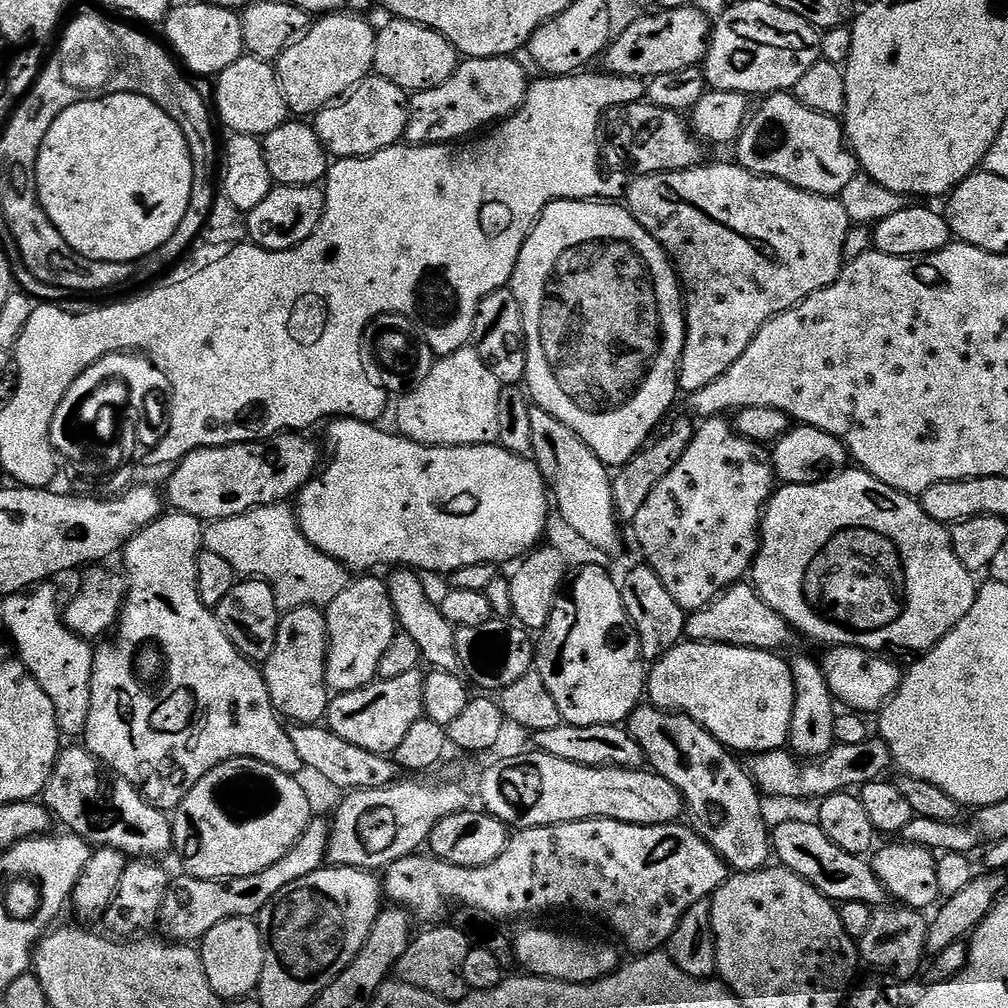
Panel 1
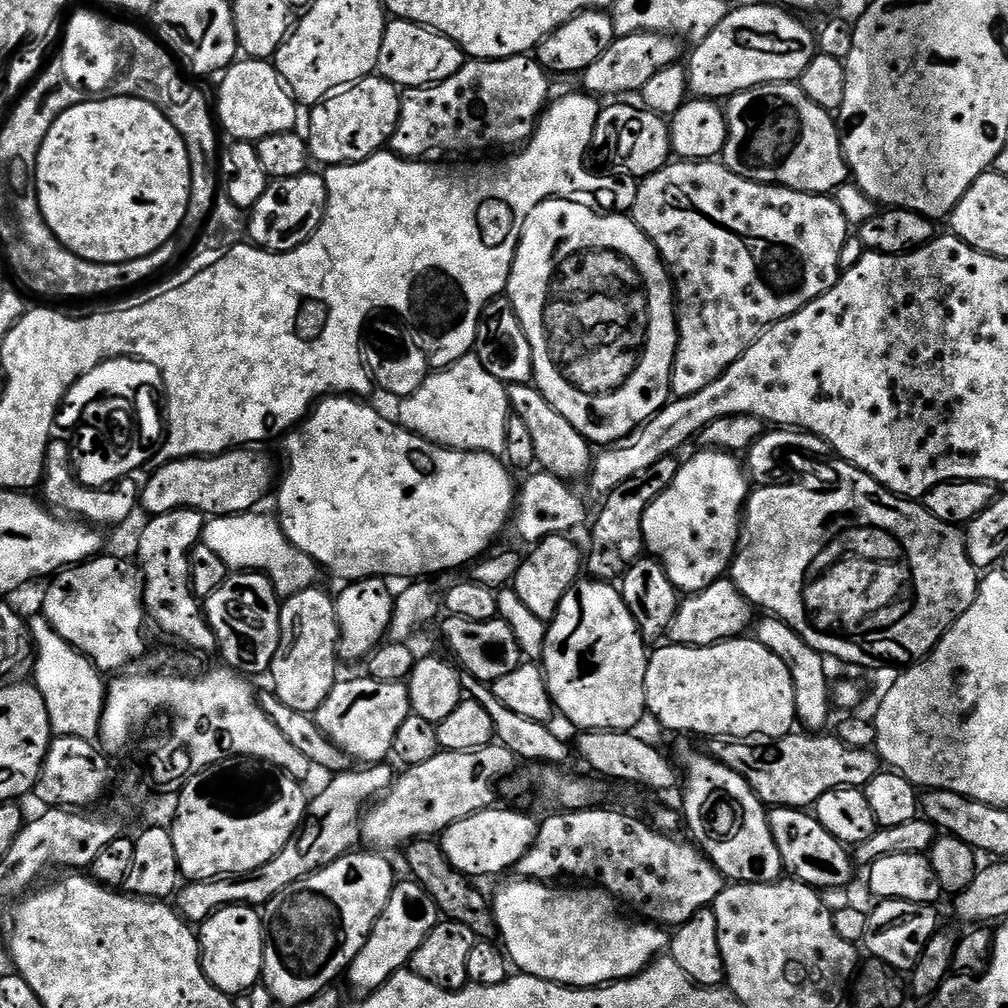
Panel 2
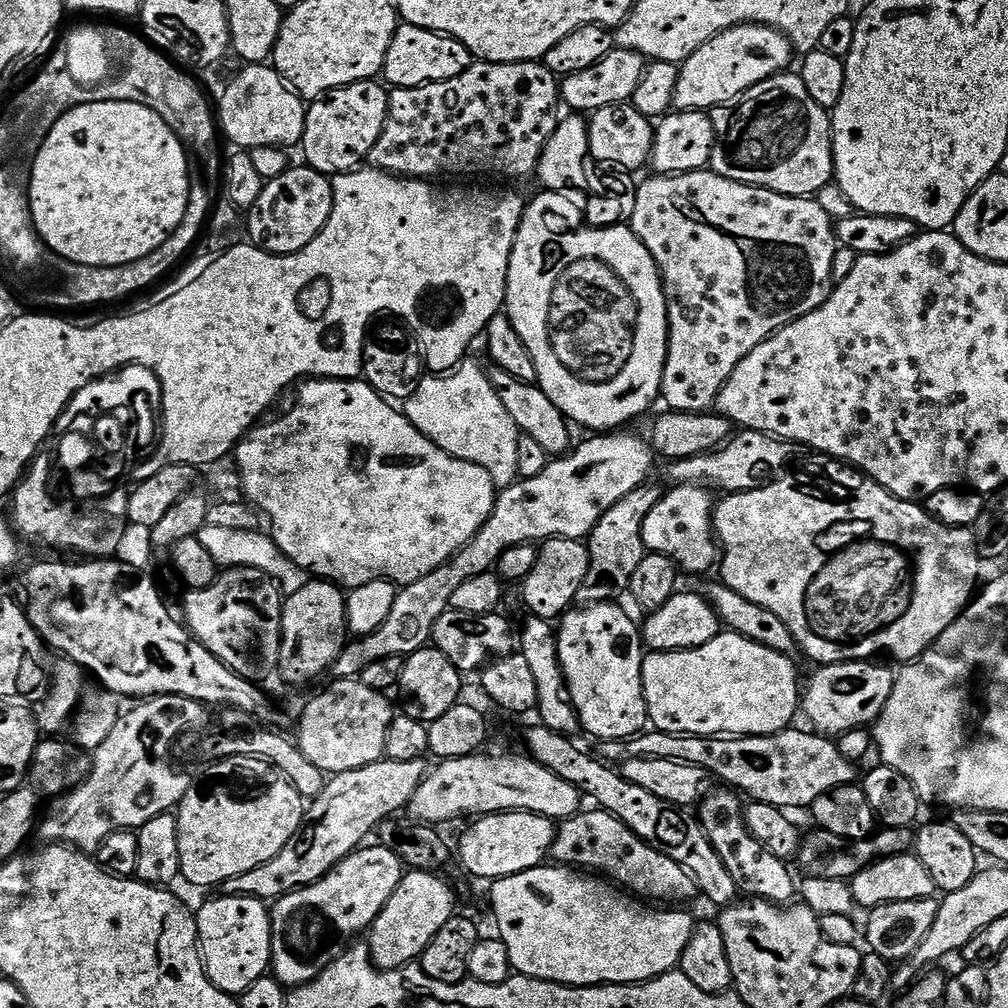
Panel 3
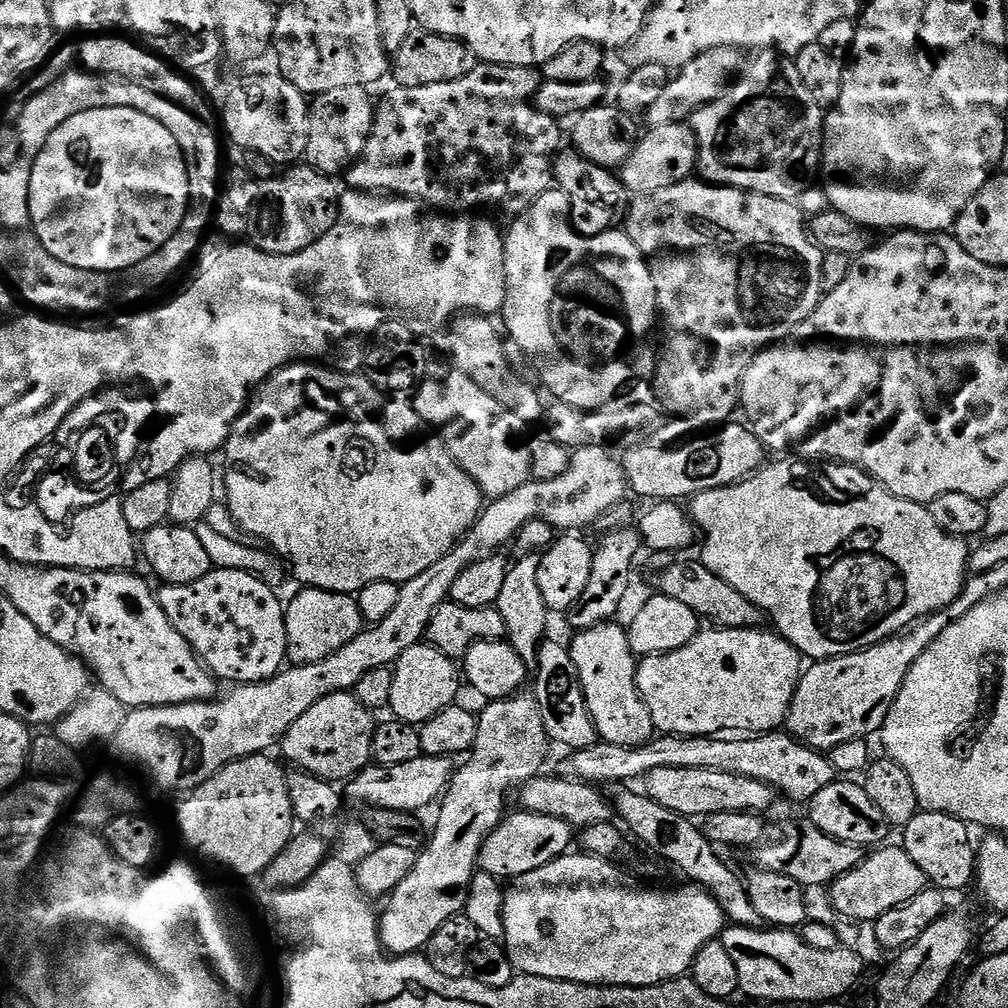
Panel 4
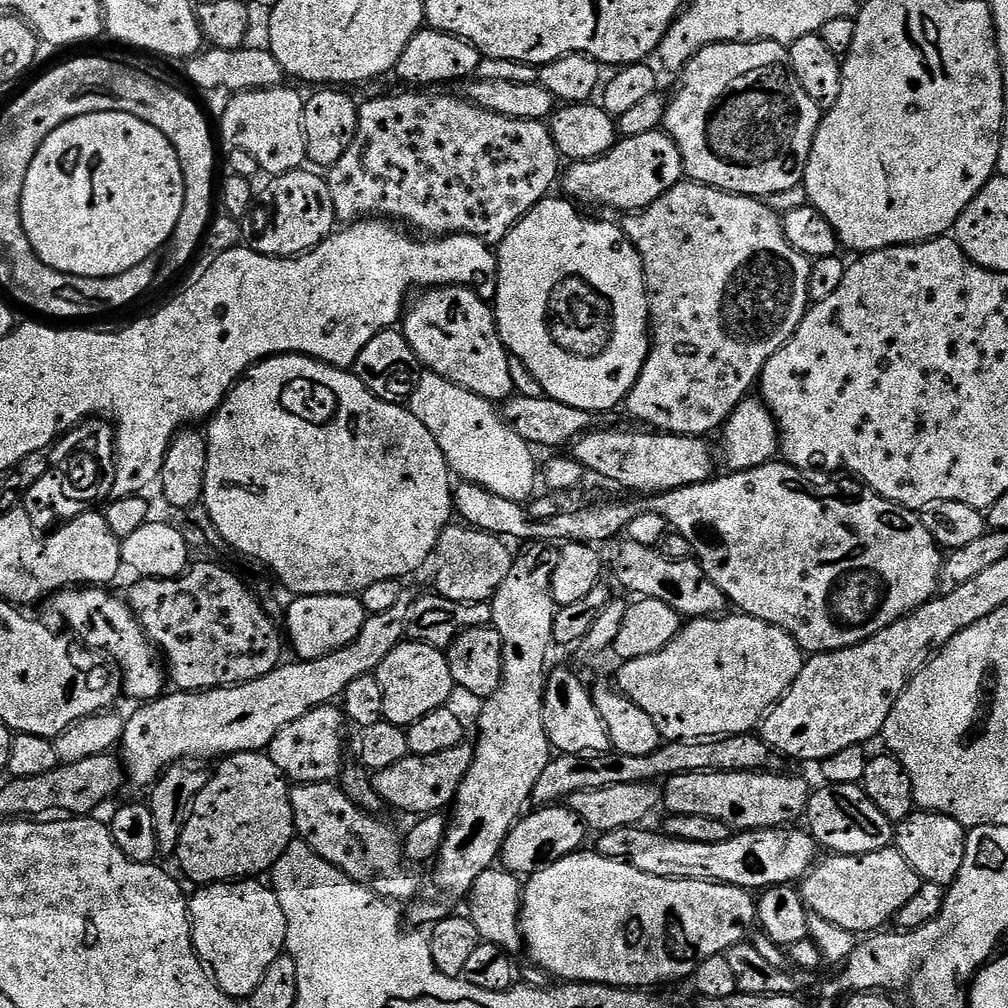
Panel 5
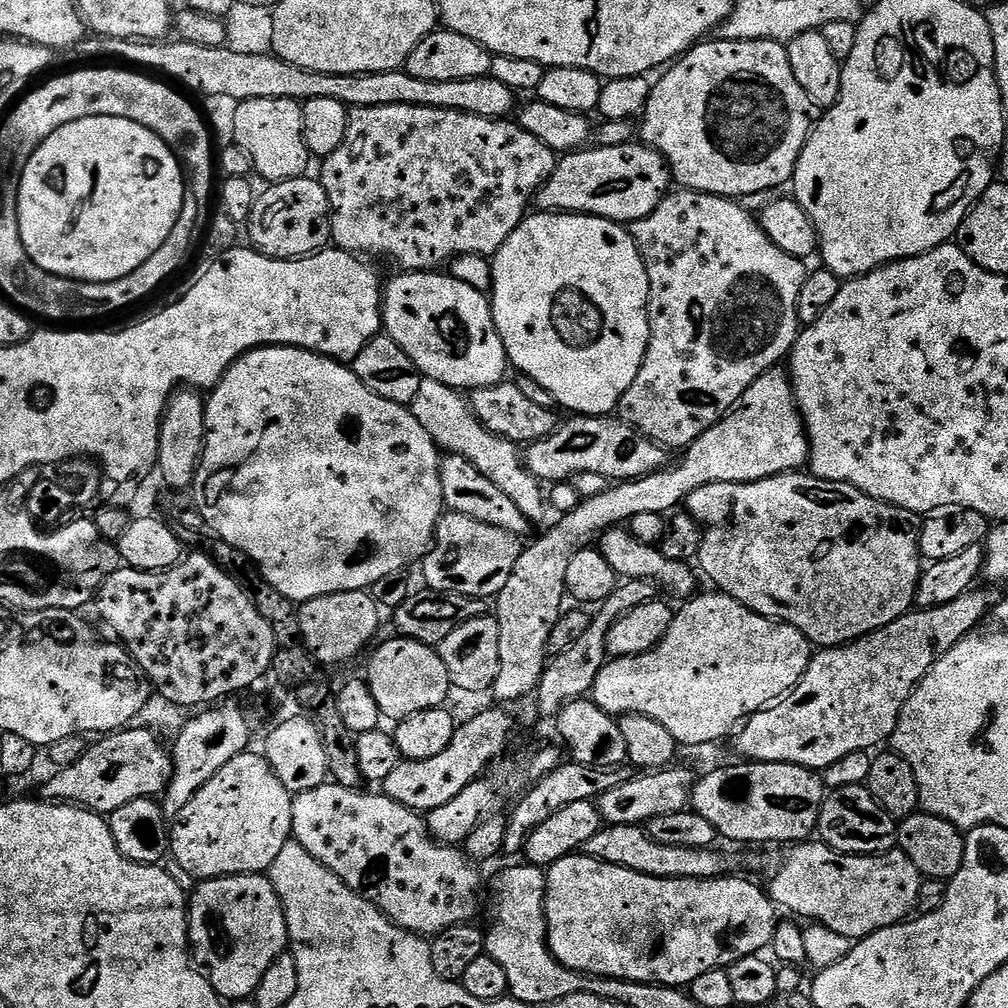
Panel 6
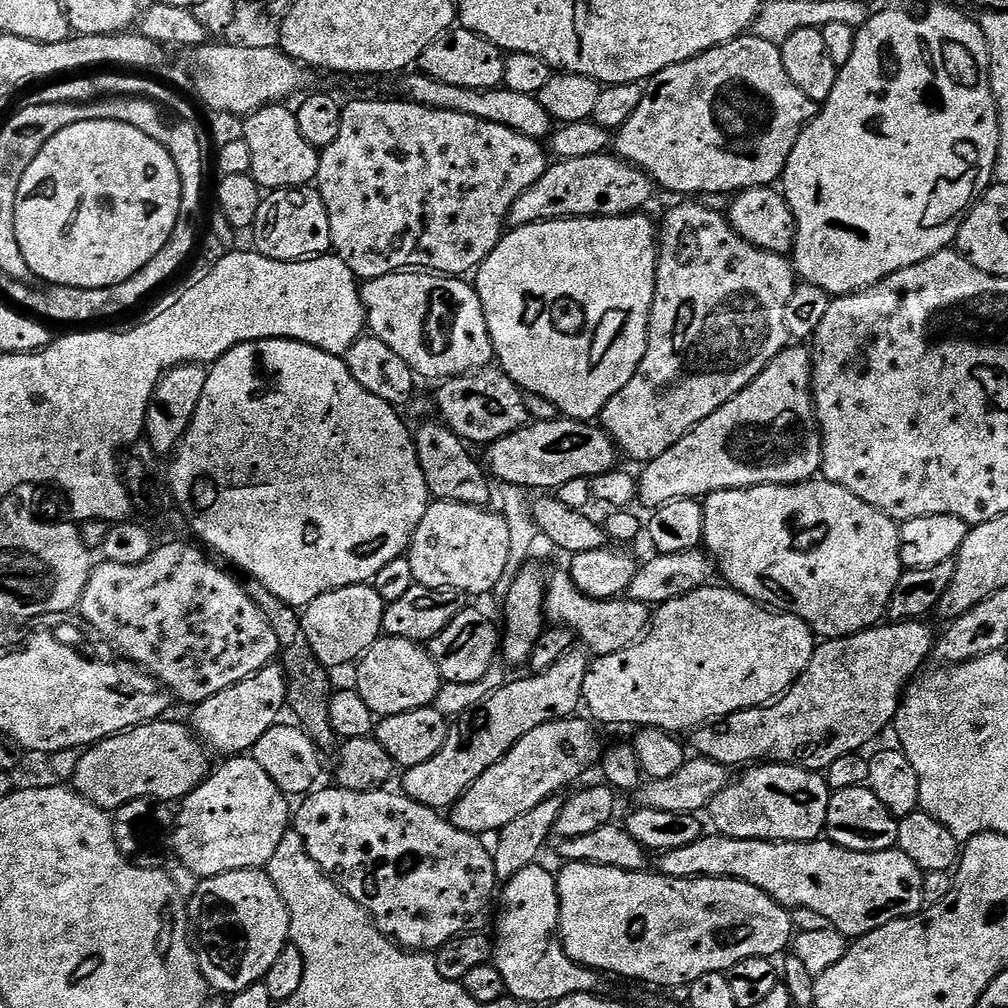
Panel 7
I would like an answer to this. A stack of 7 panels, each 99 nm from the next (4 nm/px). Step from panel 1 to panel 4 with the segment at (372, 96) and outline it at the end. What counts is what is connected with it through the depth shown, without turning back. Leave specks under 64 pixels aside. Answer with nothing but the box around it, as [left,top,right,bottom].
[304,86,376,177]

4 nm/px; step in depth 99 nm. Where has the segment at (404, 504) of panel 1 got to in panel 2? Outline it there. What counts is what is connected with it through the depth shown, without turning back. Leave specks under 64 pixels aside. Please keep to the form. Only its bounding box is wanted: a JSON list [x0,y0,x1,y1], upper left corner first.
[274,394,518,582]

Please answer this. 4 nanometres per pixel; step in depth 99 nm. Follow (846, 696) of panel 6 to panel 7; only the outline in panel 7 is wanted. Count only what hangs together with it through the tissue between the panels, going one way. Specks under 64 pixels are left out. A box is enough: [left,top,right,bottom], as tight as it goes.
[690,620,934,770]

